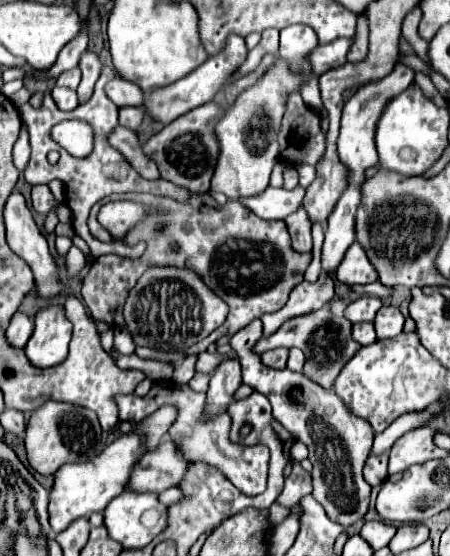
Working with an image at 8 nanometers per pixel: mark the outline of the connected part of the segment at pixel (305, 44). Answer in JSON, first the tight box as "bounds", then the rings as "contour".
{"bounds":[279,25,317,67],"contour":[[[289,25],[281,29],[279,43],[279,59],[289,63],[291,67],[303,67],[307,63],[307,55],[317,47],[317,35],[307,25]]]}

